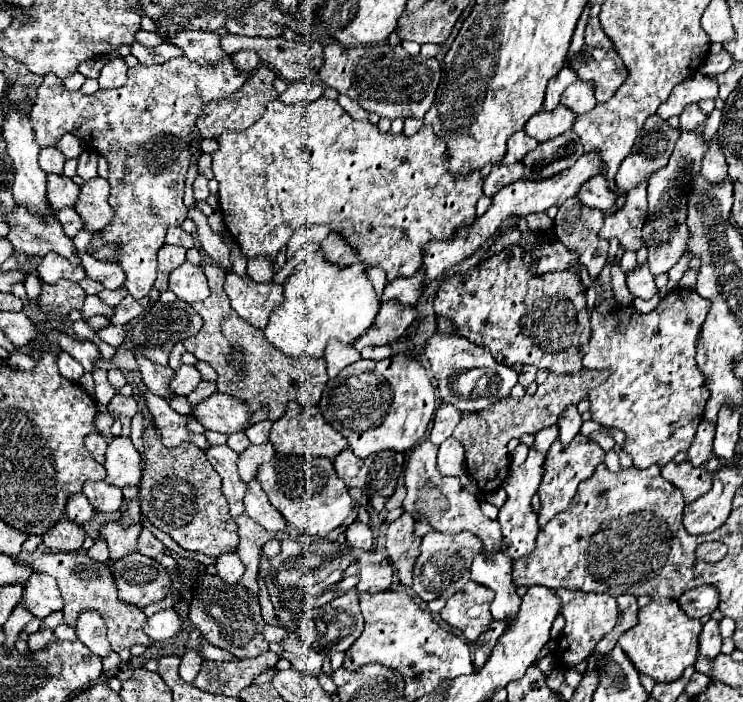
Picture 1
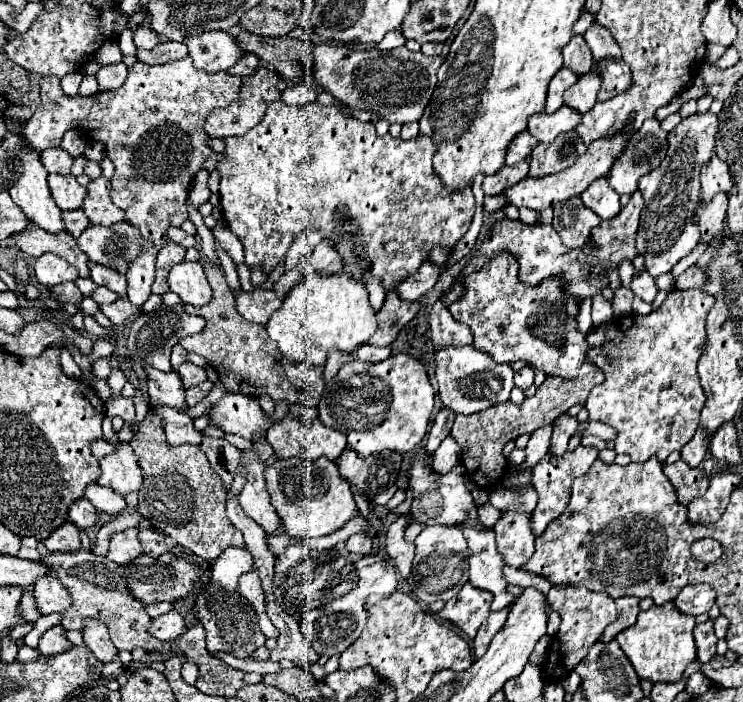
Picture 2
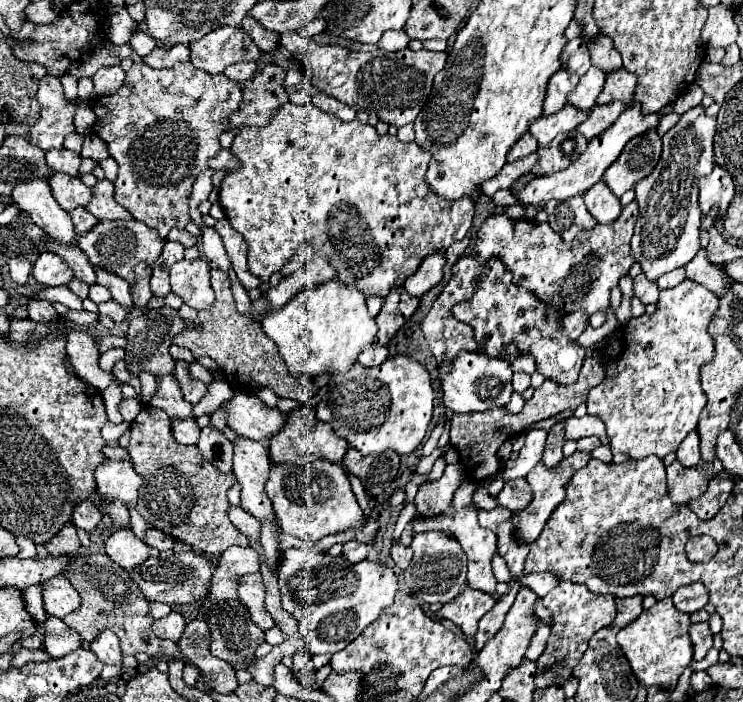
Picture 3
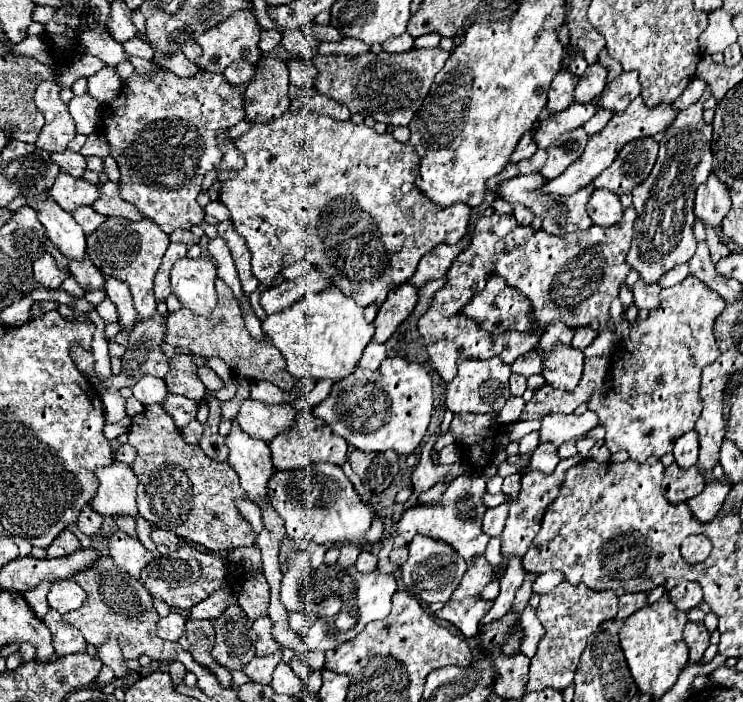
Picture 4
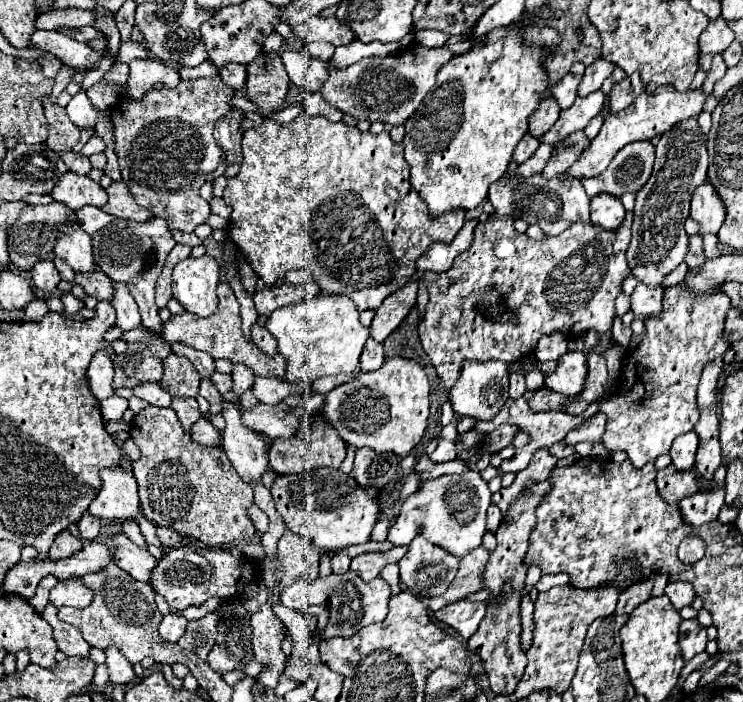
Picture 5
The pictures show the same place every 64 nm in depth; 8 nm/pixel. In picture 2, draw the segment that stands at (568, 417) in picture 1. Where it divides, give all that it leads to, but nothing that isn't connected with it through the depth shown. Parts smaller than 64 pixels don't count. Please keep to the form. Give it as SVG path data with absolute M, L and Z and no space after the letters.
M560 416L558 422L554 424L554 430L552 430L552 438L550 438L550 454L556 454L556 458L560 454L566 452L566 446L568 446L568 440L572 438L572 434L576 432L576 426L578 426L578 420L576 418L568 418L568 416Z

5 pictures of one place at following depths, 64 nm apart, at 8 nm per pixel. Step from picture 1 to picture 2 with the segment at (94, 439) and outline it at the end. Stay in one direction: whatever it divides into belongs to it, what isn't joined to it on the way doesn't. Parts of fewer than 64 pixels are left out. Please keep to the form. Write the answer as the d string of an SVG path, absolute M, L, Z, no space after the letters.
M96 440L96 442L92 444L92 454L94 454L96 458L104 458L104 456L114 454L114 452L116 452L114 446L112 446L110 442L106 442L106 440Z

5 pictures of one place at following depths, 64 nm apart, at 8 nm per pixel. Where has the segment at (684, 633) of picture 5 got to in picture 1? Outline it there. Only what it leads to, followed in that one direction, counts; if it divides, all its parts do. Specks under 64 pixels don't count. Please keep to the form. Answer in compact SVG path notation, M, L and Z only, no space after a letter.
M708 620L704 626L702 626L702 632L700 632L700 654L704 654L706 658L716 658L720 654L720 646L722 646L722 638L720 638L720 632L718 632L718 622L716 620Z

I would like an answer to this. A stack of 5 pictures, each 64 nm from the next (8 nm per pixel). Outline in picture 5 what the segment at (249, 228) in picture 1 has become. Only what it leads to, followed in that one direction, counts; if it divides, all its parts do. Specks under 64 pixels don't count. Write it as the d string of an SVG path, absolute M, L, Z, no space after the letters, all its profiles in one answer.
M300 112L288 126L264 120L258 128L246 130L242 156L240 172L228 178L222 196L232 208L228 236L266 286L294 268L306 268L324 294L344 294L360 312L378 310L388 294L412 280L418 256L436 240L452 242L464 224L464 210L430 218L426 204L410 186L404 146L394 142L386 130L374 136L344 122L332 124L326 118Z

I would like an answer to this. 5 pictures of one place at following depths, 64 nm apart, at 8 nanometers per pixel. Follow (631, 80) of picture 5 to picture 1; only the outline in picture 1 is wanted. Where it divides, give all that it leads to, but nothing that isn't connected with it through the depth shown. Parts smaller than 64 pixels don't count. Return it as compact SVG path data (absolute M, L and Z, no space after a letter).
M586 46L586 54L576 56L570 62L570 68L578 72L578 78L592 80L596 84L598 102L606 102L608 98L612 98L612 94L628 78L628 70L624 70L624 64L620 62L620 56L616 54L616 50L604 52L604 50Z

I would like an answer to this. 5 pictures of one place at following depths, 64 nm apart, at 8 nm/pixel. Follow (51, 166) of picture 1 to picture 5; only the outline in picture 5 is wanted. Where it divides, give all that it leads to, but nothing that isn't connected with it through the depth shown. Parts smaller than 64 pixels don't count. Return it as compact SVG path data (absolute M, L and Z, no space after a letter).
M62 152L60 158L62 158L64 164L68 166L68 170L72 170L72 172L76 172L76 174L80 174L80 176L82 176L82 174L88 174L88 172L92 170L90 160L88 160L86 156L78 154L78 152Z

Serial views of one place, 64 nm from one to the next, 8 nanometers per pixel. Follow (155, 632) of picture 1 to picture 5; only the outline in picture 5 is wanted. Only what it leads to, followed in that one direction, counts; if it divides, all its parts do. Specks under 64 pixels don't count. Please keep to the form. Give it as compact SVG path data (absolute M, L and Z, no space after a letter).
M170 612L170 614L166 614L164 620L160 622L160 636L162 636L164 640L168 640L168 642L176 642L176 640L184 634L186 624L188 624L188 620L186 620L184 616L180 616L180 614L176 614L176 612Z

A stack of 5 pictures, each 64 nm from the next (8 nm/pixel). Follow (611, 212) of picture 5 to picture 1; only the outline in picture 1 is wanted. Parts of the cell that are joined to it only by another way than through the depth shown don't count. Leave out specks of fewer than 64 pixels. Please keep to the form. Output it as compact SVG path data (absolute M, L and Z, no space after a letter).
M594 176L590 178L578 192L578 198L584 206L598 208L602 212L608 212L616 204L616 194L608 190L608 182L604 176Z

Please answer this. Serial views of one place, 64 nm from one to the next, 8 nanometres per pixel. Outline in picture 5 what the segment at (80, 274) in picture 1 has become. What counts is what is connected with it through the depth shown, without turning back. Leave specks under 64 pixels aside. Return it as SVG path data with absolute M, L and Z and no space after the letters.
M40 260L34 268L32 268L32 284L38 288L38 290L54 290L60 282L60 274L54 266L52 260Z

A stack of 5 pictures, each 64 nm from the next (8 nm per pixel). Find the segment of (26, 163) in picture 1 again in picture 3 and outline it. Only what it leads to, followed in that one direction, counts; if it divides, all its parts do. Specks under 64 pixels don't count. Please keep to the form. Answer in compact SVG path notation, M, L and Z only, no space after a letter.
M26 180L12 190L12 200L26 210L36 226L40 226L52 240L64 246L78 246L78 236L72 226L72 218L54 200L46 180Z

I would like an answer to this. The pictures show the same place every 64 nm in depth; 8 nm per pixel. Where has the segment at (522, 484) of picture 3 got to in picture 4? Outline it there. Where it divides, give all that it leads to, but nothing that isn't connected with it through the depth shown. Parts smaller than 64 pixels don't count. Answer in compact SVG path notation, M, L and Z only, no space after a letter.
M512 474L512 476L506 476L504 478L504 486L502 486L504 494L512 494L512 500L518 496L520 492L520 474Z

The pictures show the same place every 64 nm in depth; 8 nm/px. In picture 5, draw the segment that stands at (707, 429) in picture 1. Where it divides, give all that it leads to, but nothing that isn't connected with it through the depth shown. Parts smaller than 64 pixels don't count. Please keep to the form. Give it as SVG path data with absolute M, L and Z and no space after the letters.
M686 432L678 436L670 448L672 464L676 470L692 470L694 468L694 456L698 448L698 436L694 432Z

